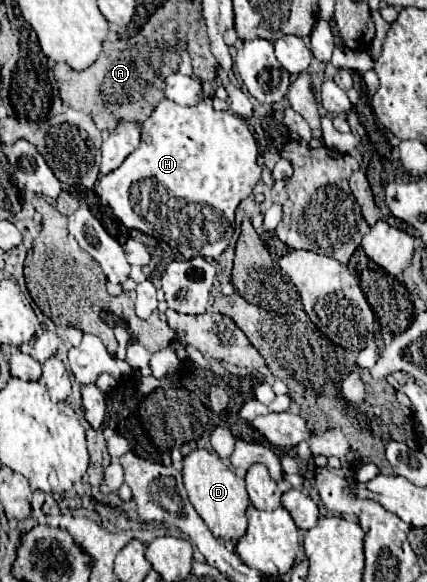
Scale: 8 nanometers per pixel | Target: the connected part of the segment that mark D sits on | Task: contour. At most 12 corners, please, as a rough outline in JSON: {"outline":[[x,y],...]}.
{"outline":[[214,451],[184,457],[184,485],[212,535],[246,533],[248,493]]}

